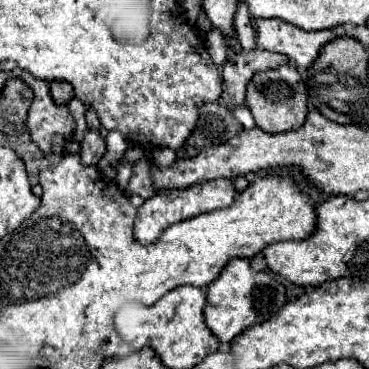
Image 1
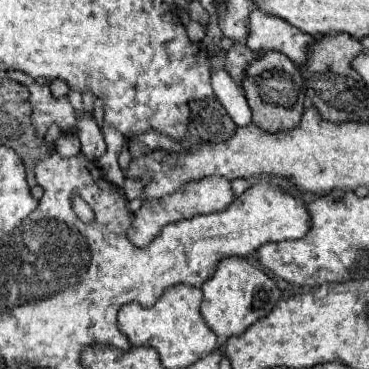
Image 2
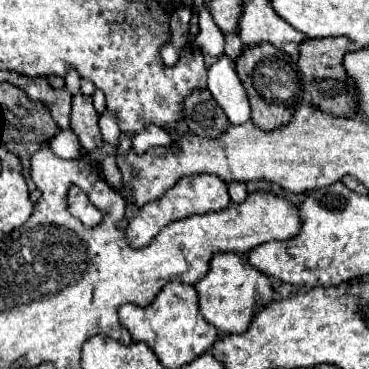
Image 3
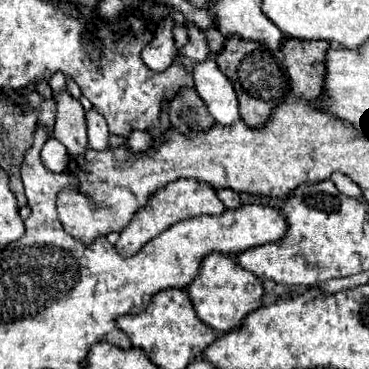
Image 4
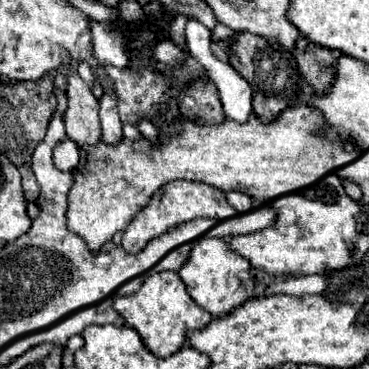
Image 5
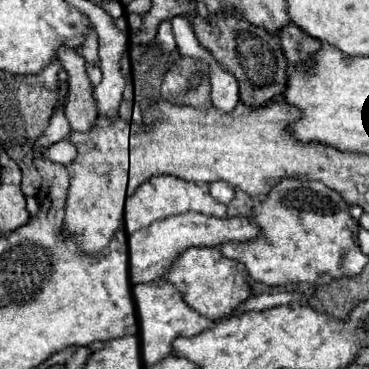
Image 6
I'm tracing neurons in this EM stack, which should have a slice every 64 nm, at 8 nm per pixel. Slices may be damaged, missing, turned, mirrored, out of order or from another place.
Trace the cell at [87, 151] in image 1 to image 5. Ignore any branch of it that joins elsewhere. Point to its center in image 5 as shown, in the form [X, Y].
[82, 122]

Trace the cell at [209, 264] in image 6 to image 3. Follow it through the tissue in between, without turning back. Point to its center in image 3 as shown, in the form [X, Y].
[230, 294]

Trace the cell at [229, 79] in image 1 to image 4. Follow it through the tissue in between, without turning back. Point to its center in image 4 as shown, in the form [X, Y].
[216, 40]

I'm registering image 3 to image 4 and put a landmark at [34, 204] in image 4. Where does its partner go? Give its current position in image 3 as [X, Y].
[41, 191]

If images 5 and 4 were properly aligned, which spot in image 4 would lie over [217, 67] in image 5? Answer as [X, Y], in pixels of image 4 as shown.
[200, 65]

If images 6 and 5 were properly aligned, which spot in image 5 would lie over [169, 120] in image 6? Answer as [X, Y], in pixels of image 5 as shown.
[179, 126]

